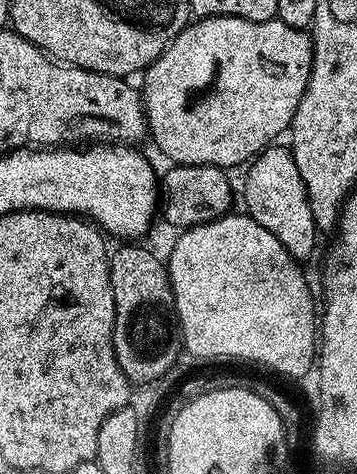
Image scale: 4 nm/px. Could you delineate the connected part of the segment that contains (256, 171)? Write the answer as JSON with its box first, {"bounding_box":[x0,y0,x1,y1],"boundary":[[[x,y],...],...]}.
{"bounding_box":[244,143,319,263],"boundary":[[[274,143],[258,153],[248,169],[244,208],[250,217],[267,227],[267,231],[271,231],[271,235],[275,235],[275,239],[279,239],[283,247],[287,247],[287,251],[298,263],[305,263],[317,249],[319,230],[311,215],[311,203],[307,199],[303,175],[299,175],[299,167],[295,167],[292,152],[286,146],[284,149],[281,143]]]}

